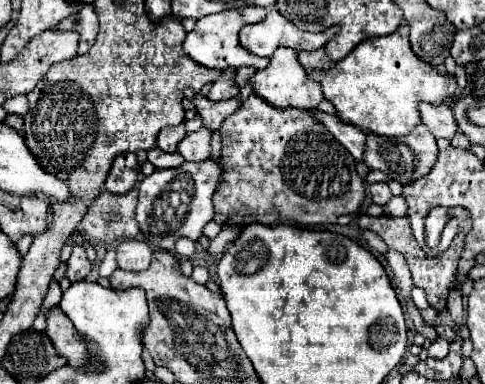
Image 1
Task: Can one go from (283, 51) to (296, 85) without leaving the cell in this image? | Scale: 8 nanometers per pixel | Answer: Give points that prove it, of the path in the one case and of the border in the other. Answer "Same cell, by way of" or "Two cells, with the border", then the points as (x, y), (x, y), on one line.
Same cell, by way of (288, 68)

